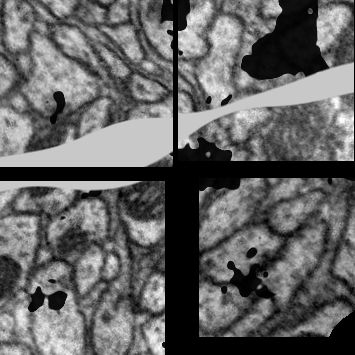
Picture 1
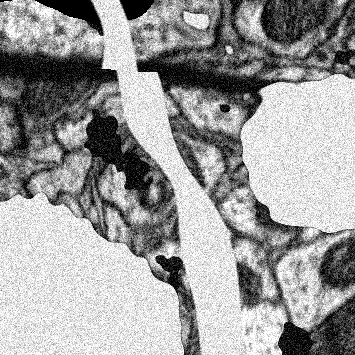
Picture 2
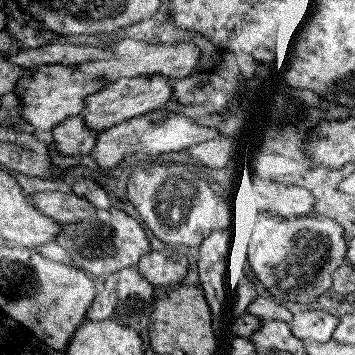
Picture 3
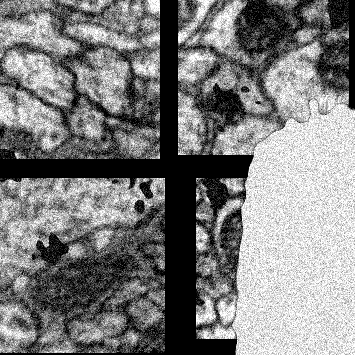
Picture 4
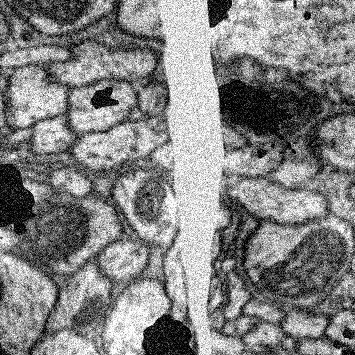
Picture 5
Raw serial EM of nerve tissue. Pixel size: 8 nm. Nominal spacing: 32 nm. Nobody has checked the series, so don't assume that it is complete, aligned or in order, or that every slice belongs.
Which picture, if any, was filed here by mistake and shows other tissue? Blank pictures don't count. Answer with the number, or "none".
none

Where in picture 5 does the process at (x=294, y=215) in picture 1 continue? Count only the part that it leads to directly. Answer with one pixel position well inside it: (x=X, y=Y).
(x=151, y=102)

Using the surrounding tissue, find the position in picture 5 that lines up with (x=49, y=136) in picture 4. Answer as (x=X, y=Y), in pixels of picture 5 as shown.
(x=99, y=156)

